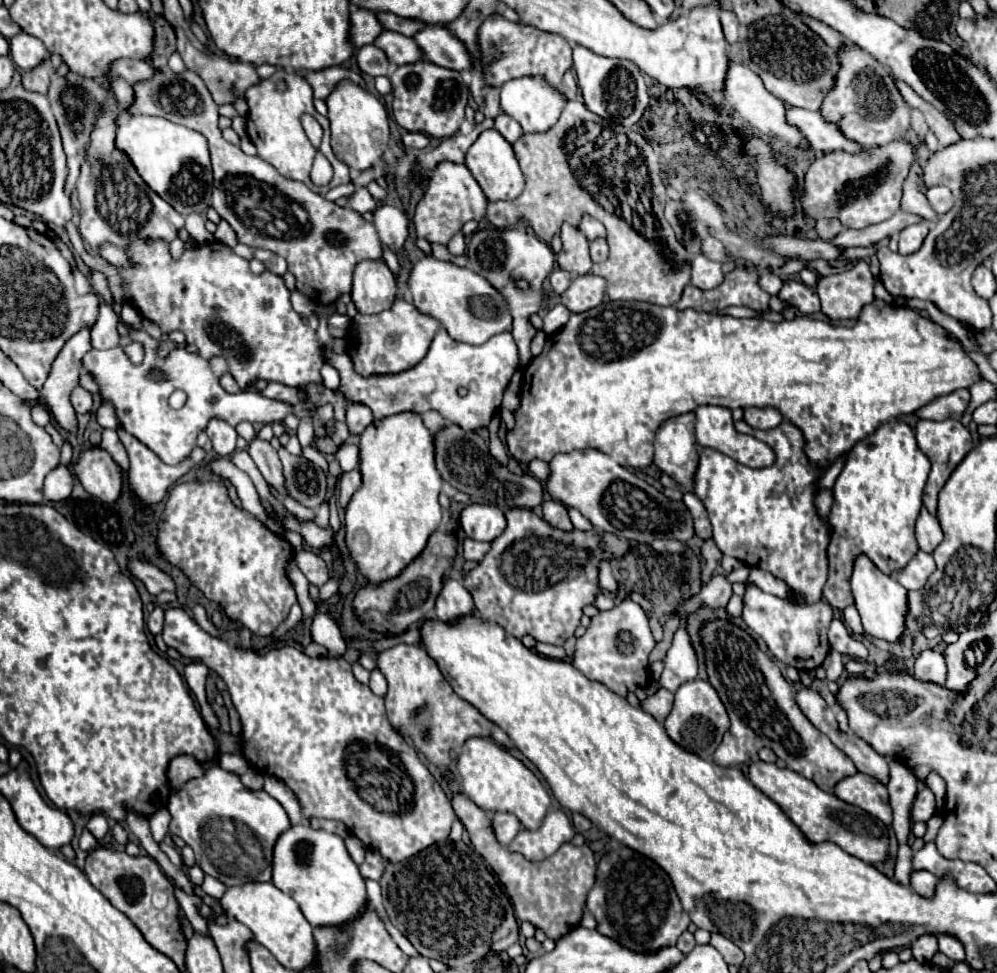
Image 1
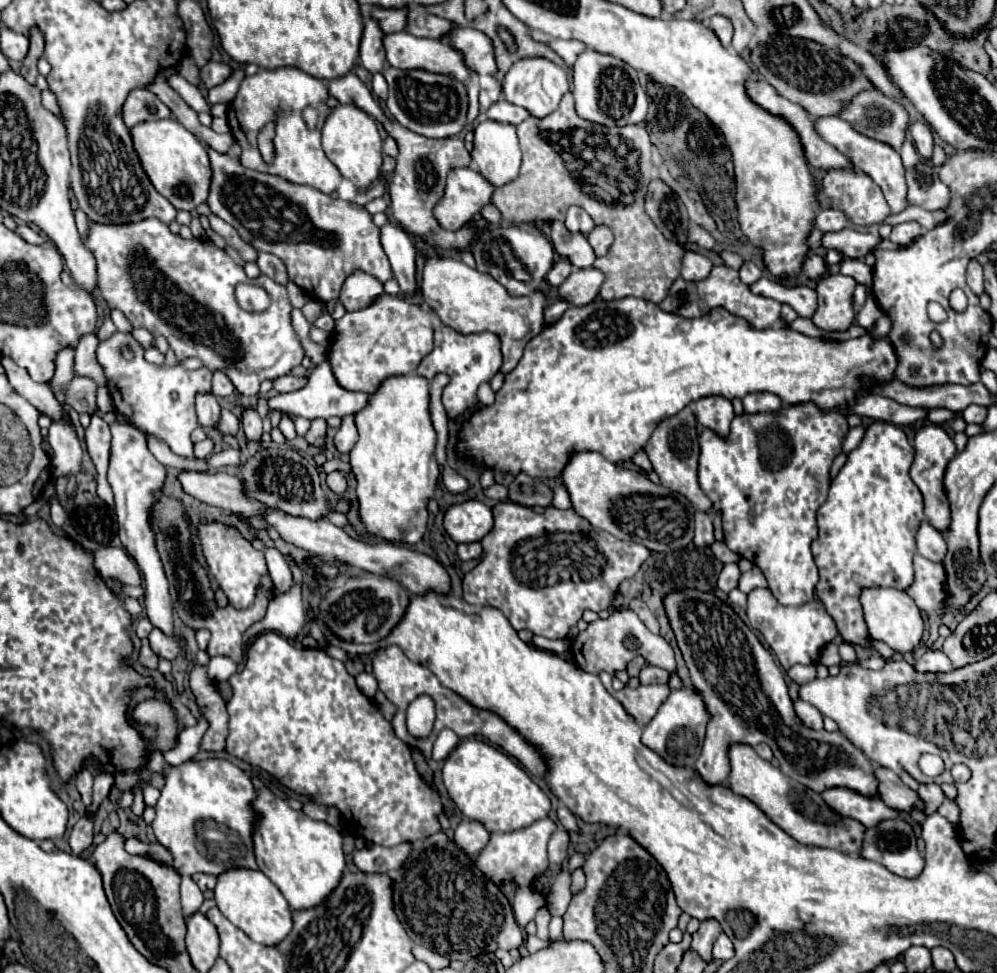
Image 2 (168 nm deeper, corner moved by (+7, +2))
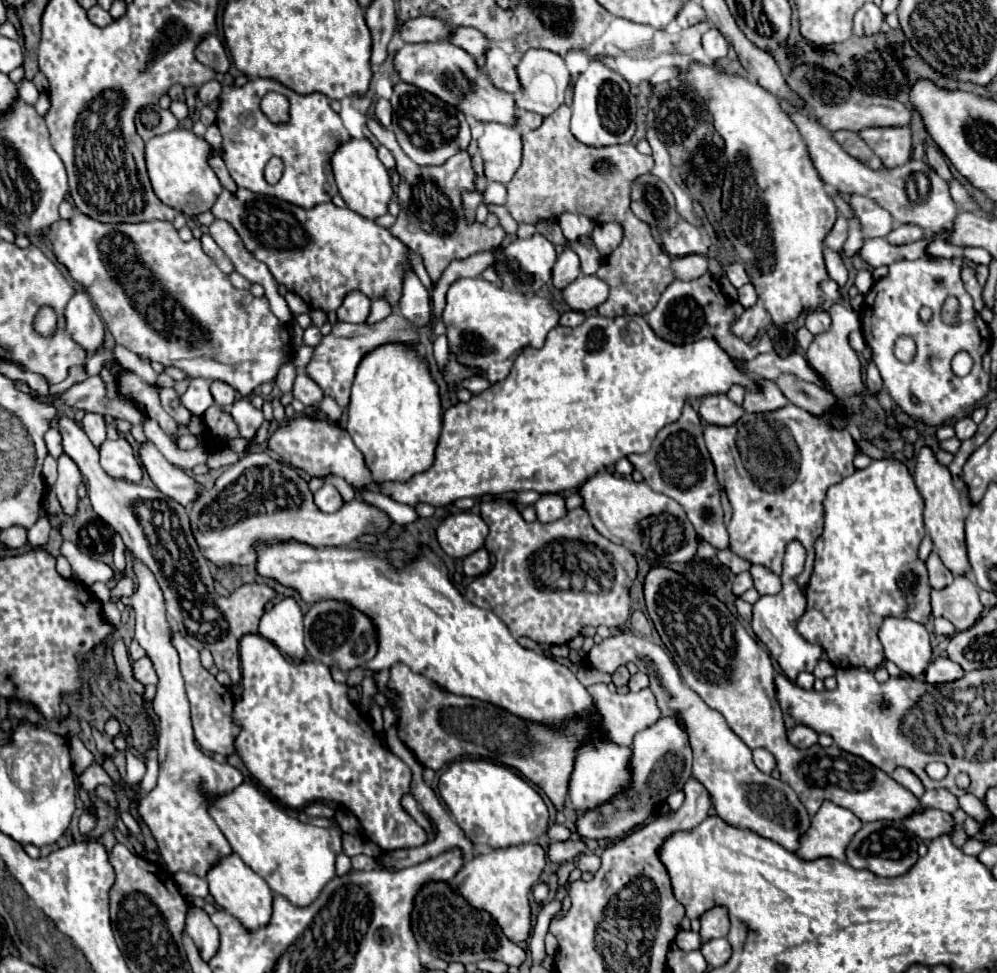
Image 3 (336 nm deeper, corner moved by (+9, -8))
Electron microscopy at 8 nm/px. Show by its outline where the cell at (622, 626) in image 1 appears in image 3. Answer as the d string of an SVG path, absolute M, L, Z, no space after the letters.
M620 631L610 635L602 643L594 645L588 655L588 665L602 671L614 673L620 665L636 663L640 671L650 677L650 687L654 687L654 695L662 715L672 717L676 715L684 727L688 727L690 745L694 751L694 767L692 775L704 783L708 793L712 795L716 813L734 827L756 831L762 837L768 837L780 843L788 851L796 851L800 847L800 837L806 833L810 825L810 815L806 813L804 805L800 803L798 795L790 785L772 775L762 773L754 761L752 751L744 745L744 741L732 733L728 723L718 711L712 711L682 679L674 659L650 639L636 635L632 631Z

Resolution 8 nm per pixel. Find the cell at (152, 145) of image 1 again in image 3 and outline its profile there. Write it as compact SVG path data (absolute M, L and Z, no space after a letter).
M182 127L146 141L146 167L156 197L186 217L196 217L208 211L222 191L218 177L208 165L210 151L212 147L202 137Z

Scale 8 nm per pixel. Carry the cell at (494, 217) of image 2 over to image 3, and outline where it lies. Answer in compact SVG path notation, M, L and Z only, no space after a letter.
M492 205L492 207L488 207L488 211L490 211L490 213L494 213L494 215L498 217L500 227L502 227L508 235L514 235L514 233L516 233L518 223L512 219L512 215L510 215L504 207L500 207L500 205Z

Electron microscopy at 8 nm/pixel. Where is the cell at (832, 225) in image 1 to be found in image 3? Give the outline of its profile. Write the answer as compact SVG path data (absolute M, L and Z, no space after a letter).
M838 217L834 227L830 229L830 233L826 235L824 245L830 247L832 251L842 251L842 245L844 245L846 237L848 237L848 221L844 217Z

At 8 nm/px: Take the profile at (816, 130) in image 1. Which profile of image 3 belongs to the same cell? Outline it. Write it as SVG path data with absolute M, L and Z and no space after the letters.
M836 131L834 133L836 143L840 143L840 147L844 147L844 151L848 151L848 155L852 155L854 159L860 159L866 167L870 169L884 169L880 157L858 137L858 133L852 131Z

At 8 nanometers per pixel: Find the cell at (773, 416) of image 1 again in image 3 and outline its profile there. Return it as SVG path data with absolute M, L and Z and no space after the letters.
M762 379L760 383L762 383L762 391L758 393L746 391L744 405L742 405L746 413L768 413L768 411L776 411L788 405L788 399L784 399L782 391L776 387L774 381Z

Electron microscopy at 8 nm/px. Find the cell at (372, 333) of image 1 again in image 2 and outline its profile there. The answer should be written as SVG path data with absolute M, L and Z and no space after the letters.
M386 293L380 295L370 307L346 313L336 321L328 349L328 363L338 385L348 391L374 393L376 387L390 375L416 373L418 363L434 347L432 323L432 315L422 307L398 295Z

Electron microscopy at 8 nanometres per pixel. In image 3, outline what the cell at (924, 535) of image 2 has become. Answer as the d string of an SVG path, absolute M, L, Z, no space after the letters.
M932 551L932 553L928 555L928 559L926 559L926 569L928 569L930 585L936 587L936 589L946 587L946 585L954 579L954 575L944 567L944 563L942 563L942 559L938 557L936 551Z

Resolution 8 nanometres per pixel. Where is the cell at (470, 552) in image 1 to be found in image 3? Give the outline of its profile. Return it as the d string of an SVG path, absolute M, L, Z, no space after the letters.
M478 549L476 553L468 555L468 557L464 559L462 567L464 567L464 573L466 573L468 577L478 577L478 575L482 575L482 573L490 567L488 551L486 551L486 549Z

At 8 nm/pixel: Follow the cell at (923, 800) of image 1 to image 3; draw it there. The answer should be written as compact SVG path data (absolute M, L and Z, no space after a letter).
M934 789L934 791L926 791L922 797L920 797L922 805L926 807L936 807L940 811L946 811L946 813L952 813L958 809L958 801L956 797L946 791L946 789Z

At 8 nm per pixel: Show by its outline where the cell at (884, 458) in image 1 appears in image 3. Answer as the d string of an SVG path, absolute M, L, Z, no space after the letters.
M874 459L866 469L856 469L844 481L832 485L824 499L824 533L818 537L816 563L806 587L808 607L798 621L798 631L812 643L820 643L836 667L876 669L884 661L878 641L878 627L884 617L908 617L926 623L930 617L928 573L918 559L918 545L924 537L924 499L918 493L906 465L898 459Z

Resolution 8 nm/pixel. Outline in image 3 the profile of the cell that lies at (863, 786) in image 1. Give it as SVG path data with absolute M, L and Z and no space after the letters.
M824 801L820 811L812 817L812 827L808 829L808 835L804 835L804 843L800 843L800 851L796 851L796 855L800 855L802 859L818 859L818 857L832 857L838 861L846 861L846 849L848 843L852 841L852 837L856 835L856 831L860 831L864 823L848 809L832 803L832 801Z

